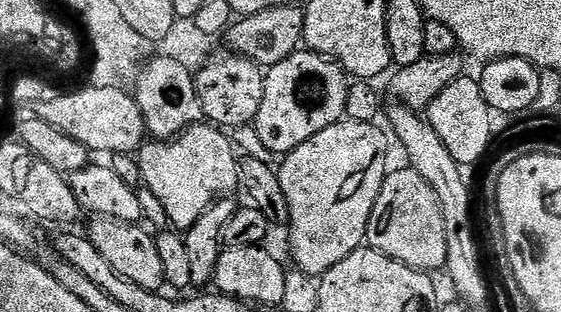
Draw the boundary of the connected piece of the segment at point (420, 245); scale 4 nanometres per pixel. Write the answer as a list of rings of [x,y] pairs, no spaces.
[[[408,165],[402,167],[402,171],[393,169],[386,174],[375,209],[371,209],[365,238],[368,246],[411,269],[437,273],[447,264],[447,233],[441,202],[419,172]]]

